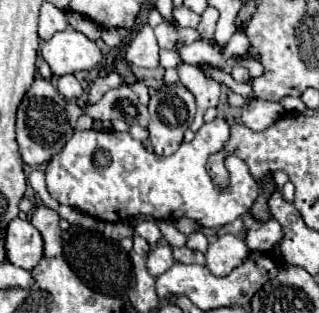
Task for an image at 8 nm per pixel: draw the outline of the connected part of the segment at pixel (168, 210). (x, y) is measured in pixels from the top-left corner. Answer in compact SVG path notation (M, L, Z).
M217 117L213 123L205 123L191 143L183 141L173 155L157 157L155 153L147 153L143 143L129 133L77 129L63 149L47 161L47 191L59 203L71 205L101 221L129 221L137 215L161 221L189 217L201 227L217 229L245 215L259 193L255 177L239 157L227 159L231 175L227 189L219 191L211 183L205 163L211 153L223 147L227 135L229 125Z

